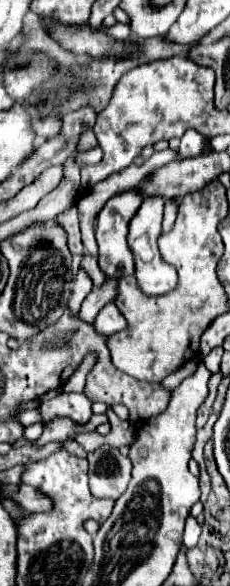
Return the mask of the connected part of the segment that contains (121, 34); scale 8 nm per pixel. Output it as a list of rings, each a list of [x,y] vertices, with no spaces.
[[[116,23],[110,28],[101,26],[100,29],[107,32],[107,34],[112,38],[115,38],[115,40],[119,40],[119,42],[124,41],[131,36],[131,26],[129,24]]]

